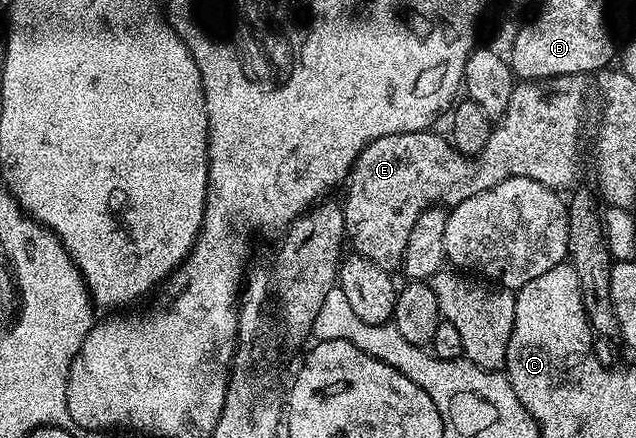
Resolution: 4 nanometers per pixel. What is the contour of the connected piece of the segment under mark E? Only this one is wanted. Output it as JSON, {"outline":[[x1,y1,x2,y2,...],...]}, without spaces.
{"outline":[[574,77,569,78,552,78,546,84,542,81,524,82,520,81,516,85,513,96,509,100,509,108,505,108,501,124,496,125,491,131,489,140,485,144,485,148,476,154,463,154,460,150,455,149,446,137,443,138,439,134,431,134,430,129,418,130,417,132,401,132,400,134,390,134,389,136,381,136,377,140,370,142,357,156,357,160,351,166,349,181,346,183,347,199,342,199,341,205,344,214,344,228,346,230,346,241,351,244,350,249,354,253,360,254,365,260,372,261,383,270,392,272,398,271,403,265,403,257,405,256,405,244,409,244,409,232,413,232,413,224,417,224,417,220,421,216,423,210,428,209,432,204,451,204,458,203,463,200,475,196,477,193,485,192,486,189,493,188,494,185,501,184,503,180,509,177,525,176,531,180,535,180,556,192,563,192,566,186,574,187,575,181,579,178,579,161,583,158,583,117,587,114,587,86,583,80,576,80]]}

